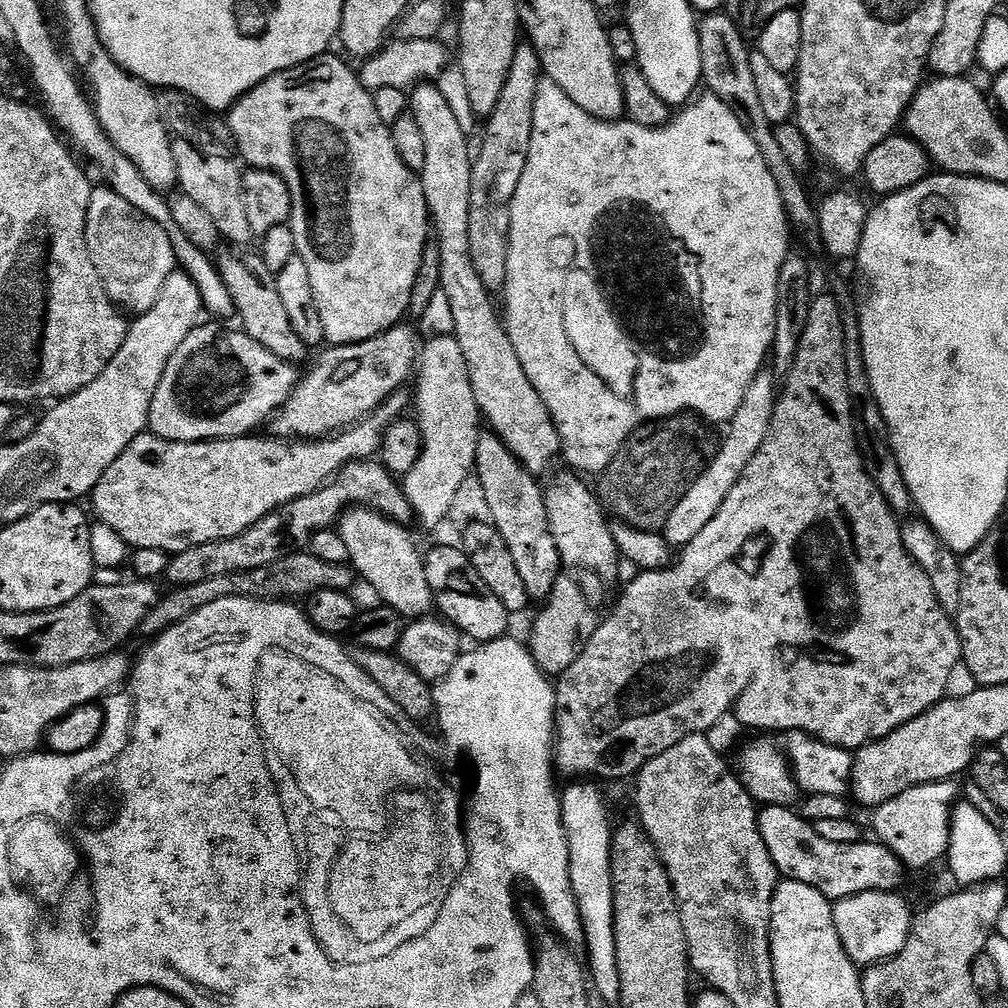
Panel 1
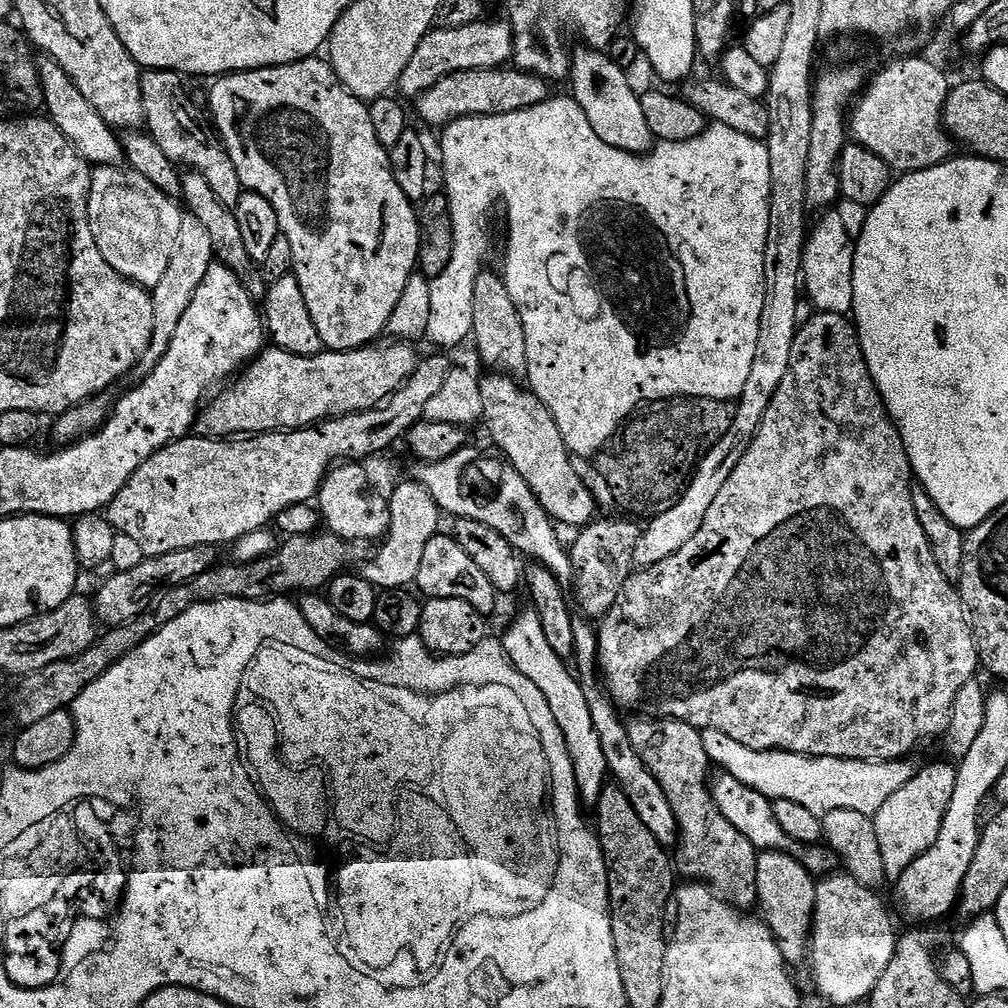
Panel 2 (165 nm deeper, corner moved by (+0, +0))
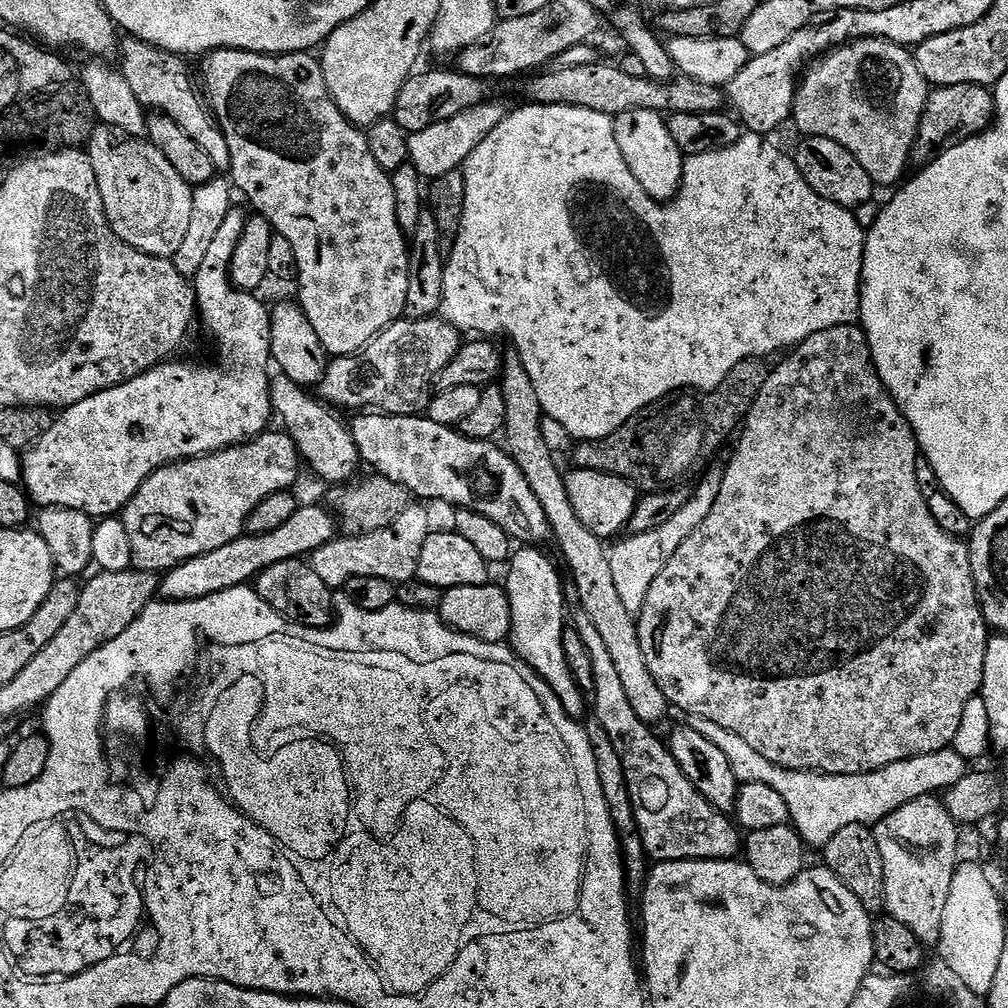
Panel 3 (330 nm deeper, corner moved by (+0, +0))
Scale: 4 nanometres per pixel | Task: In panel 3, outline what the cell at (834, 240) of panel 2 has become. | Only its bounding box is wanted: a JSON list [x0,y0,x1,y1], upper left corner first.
[440,103,866,441]

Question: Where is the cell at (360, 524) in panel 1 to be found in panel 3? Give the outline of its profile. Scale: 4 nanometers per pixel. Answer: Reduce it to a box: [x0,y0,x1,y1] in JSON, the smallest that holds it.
[270,374,362,485]

